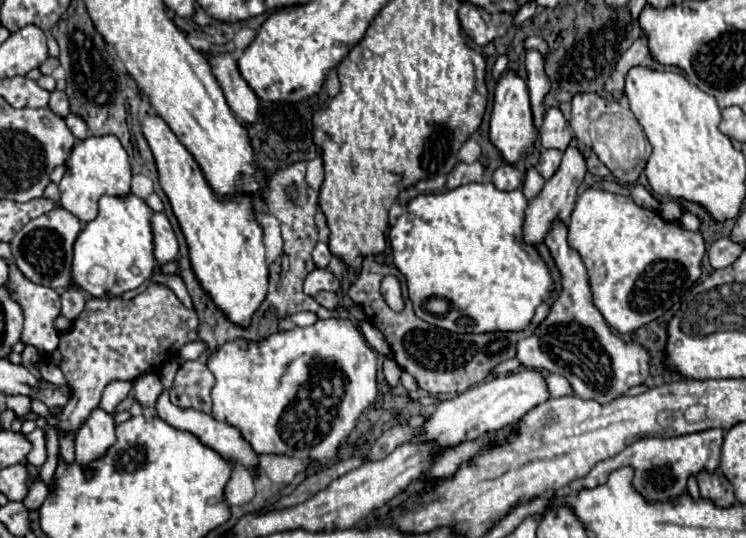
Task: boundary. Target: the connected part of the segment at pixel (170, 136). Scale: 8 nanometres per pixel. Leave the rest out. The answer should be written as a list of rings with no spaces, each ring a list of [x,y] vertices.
[[[159,116],[145,118],[143,136],[155,156],[159,184],[177,216],[189,246],[191,268],[201,288],[211,296],[215,306],[231,324],[249,328],[249,324],[253,324],[253,314],[259,310],[267,296],[269,274],[265,264],[263,228],[255,220],[253,200],[243,196],[235,196],[231,200],[217,198],[209,188],[199,164]]]

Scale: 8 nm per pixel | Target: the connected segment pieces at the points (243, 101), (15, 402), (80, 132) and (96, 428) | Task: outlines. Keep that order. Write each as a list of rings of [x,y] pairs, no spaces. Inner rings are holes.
[[[211,54],[211,70],[219,80],[227,104],[235,112],[235,116],[247,124],[255,124],[259,112],[259,100],[253,94],[253,90],[247,86],[247,82],[241,78],[233,56]]]
[[[7,396],[7,408],[13,410],[17,416],[23,416],[31,410],[31,402],[27,396]]]
[[[69,114],[69,116],[67,116],[67,126],[69,126],[69,130],[73,132],[73,136],[75,136],[77,140],[85,140],[85,138],[89,136],[87,124],[85,124],[79,116],[75,116],[75,114]]]
[[[95,408],[89,418],[79,426],[75,436],[75,458],[81,464],[89,464],[107,452],[115,444],[115,420],[113,414]]]

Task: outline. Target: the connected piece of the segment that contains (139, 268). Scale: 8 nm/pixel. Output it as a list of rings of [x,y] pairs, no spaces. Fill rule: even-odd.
[[[135,194],[125,198],[103,196],[99,200],[99,214],[95,220],[85,224],[77,242],[75,242],[75,258],[73,258],[73,282],[89,292],[91,296],[121,296],[127,290],[141,286],[155,268],[153,236],[151,236],[151,218],[153,210]],[[105,266],[109,276],[103,286],[89,284],[89,268]]]

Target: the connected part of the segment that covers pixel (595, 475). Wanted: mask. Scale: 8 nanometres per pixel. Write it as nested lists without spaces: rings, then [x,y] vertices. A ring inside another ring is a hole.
[[[717,428],[677,438],[643,438],[627,446],[621,454],[595,464],[585,478],[571,482],[567,490],[573,494],[579,492],[581,488],[597,488],[597,484],[605,484],[609,472],[631,466],[635,470],[633,488],[637,488],[637,492],[641,492],[645,500],[669,500],[669,496],[681,496],[681,492],[687,492],[689,476],[697,476],[697,472],[717,472],[721,446],[723,446],[723,430]]]

